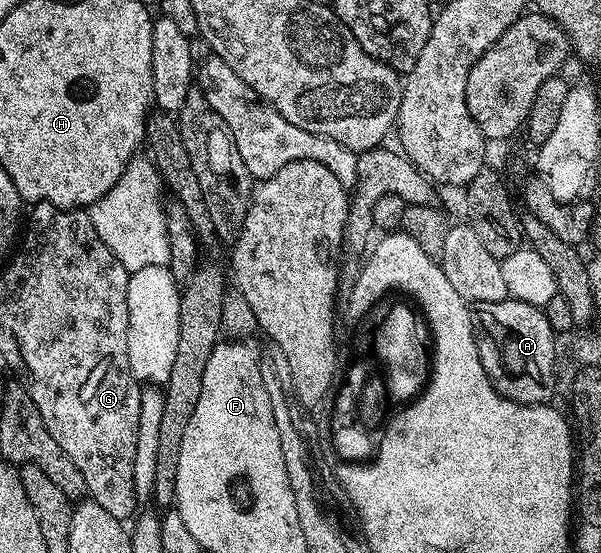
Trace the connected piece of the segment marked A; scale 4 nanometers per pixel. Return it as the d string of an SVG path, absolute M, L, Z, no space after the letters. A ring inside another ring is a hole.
M508 299L501 301L501 307L489 307L487 313L483 319L477 317L475 341L479 344L481 367L485 367L493 387L503 397L522 405L548 404L555 393L557 334L549 327L542 308Z

